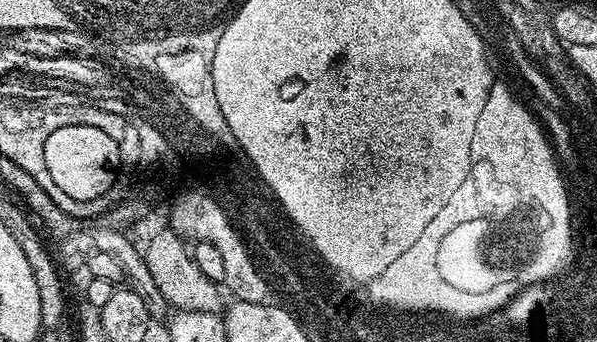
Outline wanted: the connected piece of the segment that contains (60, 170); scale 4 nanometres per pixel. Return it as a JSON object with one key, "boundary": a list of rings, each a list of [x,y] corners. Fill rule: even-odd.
{"boundary":[[[91,124],[57,128],[45,140],[45,168],[47,177],[73,200],[94,200],[116,185],[115,164],[120,161],[119,143],[101,128]]]}

